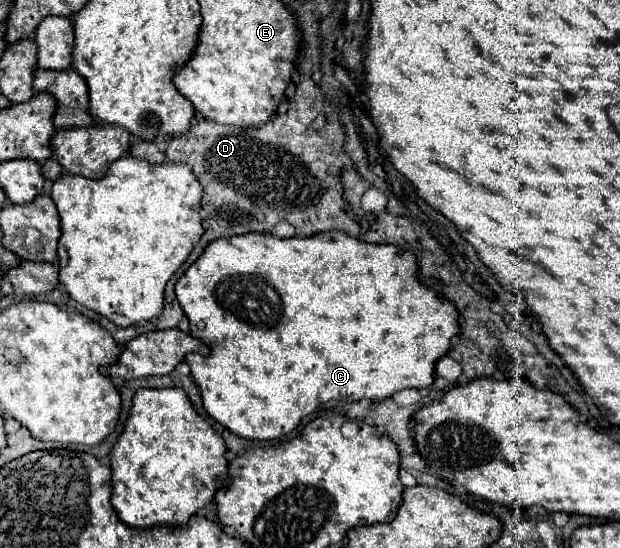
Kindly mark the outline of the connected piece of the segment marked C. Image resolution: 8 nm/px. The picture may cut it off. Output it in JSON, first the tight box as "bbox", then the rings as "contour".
{"bbox":[175,232,459,440],"contour":[[[321,232],[317,236],[293,236],[277,238],[273,234],[245,234],[233,238],[221,238],[211,242],[195,264],[175,284],[177,300],[189,318],[191,334],[201,338],[209,348],[209,356],[189,354],[185,362],[191,366],[191,374],[201,390],[203,406],[211,418],[221,422],[233,434],[249,440],[275,440],[293,432],[299,422],[319,410],[335,408],[343,402],[357,402],[363,398],[385,400],[403,388],[429,388],[435,380],[435,362],[449,352],[451,338],[459,332],[459,312],[453,302],[439,296],[425,286],[419,278],[417,258],[393,244],[367,244],[345,232]]]}

